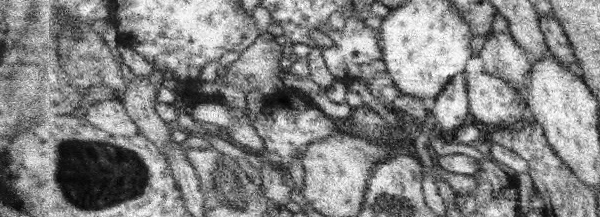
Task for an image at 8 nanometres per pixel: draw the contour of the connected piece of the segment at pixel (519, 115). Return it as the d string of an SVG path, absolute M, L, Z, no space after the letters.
M488 72L466 75L471 115L485 126L513 126L527 118L527 99L505 79Z

